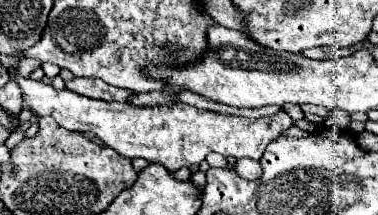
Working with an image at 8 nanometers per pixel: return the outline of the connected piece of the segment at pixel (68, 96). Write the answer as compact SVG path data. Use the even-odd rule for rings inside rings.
M17 78L19 86L23 90L25 108L31 108L35 114L39 116L51 116L55 118L55 122L71 132L93 132L97 134L109 148L113 148L117 154L133 160L133 158L145 158L149 162L161 164L165 166L169 172L175 172L179 168L187 168L193 164L199 164L207 158L207 154L211 152L219 152L225 158L227 156L235 156L235 158L253 158L259 160L265 152L265 146L273 140L279 138L287 128L291 128L295 122L285 114L285 112L277 112L273 116L265 116L265 118L243 118L243 116L227 116L227 114L219 114L219 112L209 112L209 110L199 110L195 106L189 104L181 104L175 102L171 106L133 106L129 102L103 102L103 100L93 100L81 94L75 94L71 90L61 90L57 92L53 86L47 86L43 82L35 82L31 78Z

